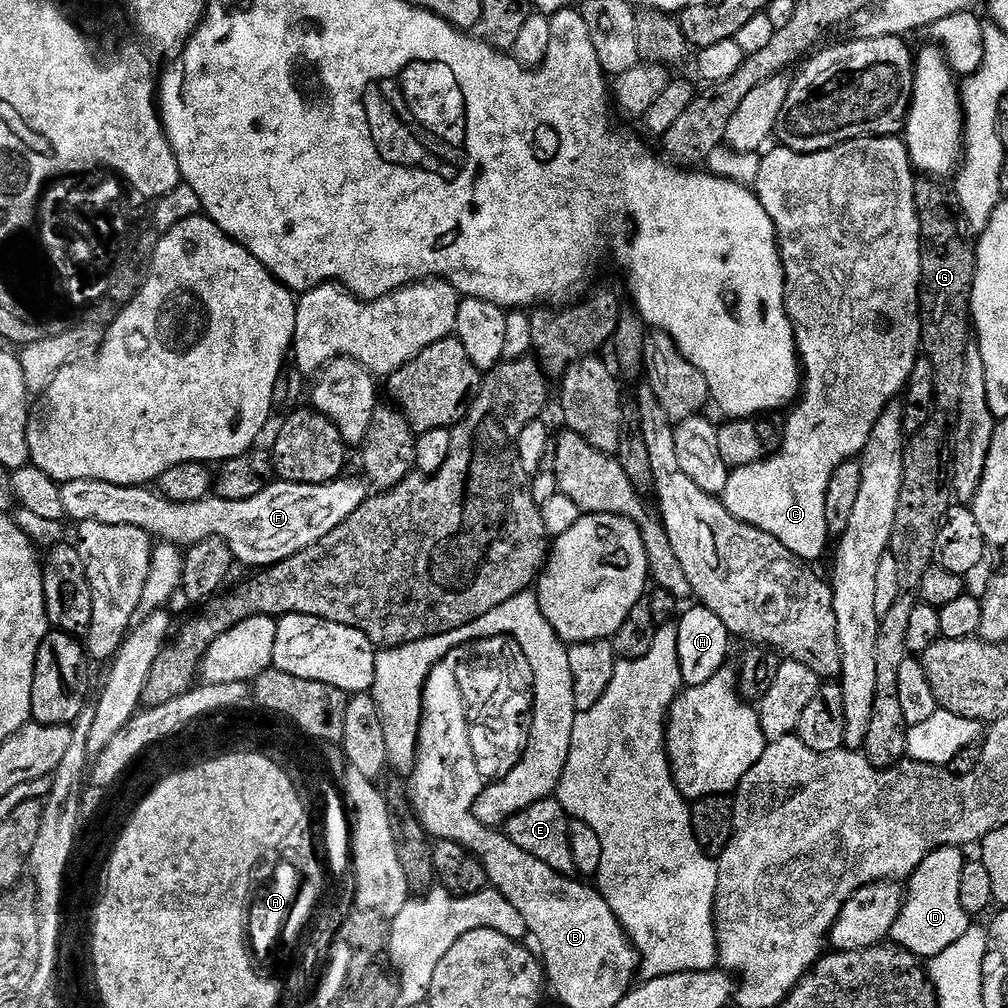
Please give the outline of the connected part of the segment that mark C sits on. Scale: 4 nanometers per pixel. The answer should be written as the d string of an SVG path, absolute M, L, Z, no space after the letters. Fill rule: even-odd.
M863 136L857 140L848 140L845 144L840 144L837 148L827 148L821 152L795 152L783 146L776 146L773 152L765 151L763 153L760 169L758 170L758 178L754 185L756 196L762 202L762 206L766 206L766 214L770 214L770 218L776 227L776 241L780 244L780 261L784 264L784 305L788 308L788 316L792 320L792 327L796 329L796 351L800 353L800 362L802 365L802 391L798 399L791 405L790 411L787 413L788 421L783 421L782 424L782 439L778 451L769 456L768 459L758 462L754 466L744 466L742 468L731 469L728 473L728 481L726 482L726 490L722 493L723 504L734 516L734 518L742 522L754 526L758 530L766 530L766 534L774 534L774 538L778 538L778 542L782 542L782 546L786 546L786 550L791 552L805 562L816 562L816 559L823 554L828 548L830 537L828 535L828 527L826 526L826 492L830 486L832 475L838 466L842 466L848 460L856 460L860 453L863 452L866 442L870 442L870 434L874 430L874 426L888 405L897 399L896 395L903 393L908 387L909 381L913 379L914 373L917 371L918 358L922 352L922 337L920 335L920 279L922 278L922 250L920 238L920 219L918 218L918 210L916 209L916 181L912 167L912 160L908 156L908 145L903 139L895 136Z

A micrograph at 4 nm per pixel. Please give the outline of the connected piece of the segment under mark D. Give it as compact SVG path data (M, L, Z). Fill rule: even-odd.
M939 848L917 866L916 871L907 881L906 903L892 927L891 943L910 950L915 956L931 958L942 954L946 946L954 946L954 942L958 942L958 938L966 934L970 926L970 917L968 911L962 906L962 870L966 863L966 856L962 853L960 848Z

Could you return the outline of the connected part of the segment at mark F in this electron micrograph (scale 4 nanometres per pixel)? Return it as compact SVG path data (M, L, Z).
M341 478L332 480L329 484L291 484L280 480L266 486L262 494L254 494L254 498L245 500L209 498L189 504L170 502L148 486L131 488L97 480L66 480L59 485L59 489L62 505L65 506L65 517L69 521L72 519L77 525L82 522L106 522L106 526L138 526L149 536L177 546L191 546L211 536L222 538L226 546L230 546L233 561L237 565L245 564L246 567L252 568L251 570L269 568L271 564L277 564L306 550L306 546L314 546L314 542L326 538L330 530L334 530L342 521L350 518L350 514L354 514L354 510L358 510L358 506L362 506L362 502L370 495L369 485L360 478L359 480Z

